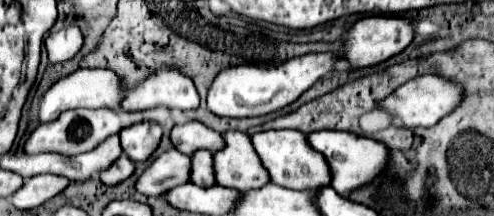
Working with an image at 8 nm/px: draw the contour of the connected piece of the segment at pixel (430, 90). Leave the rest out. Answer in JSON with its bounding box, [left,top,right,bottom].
[379,75,463,129]

